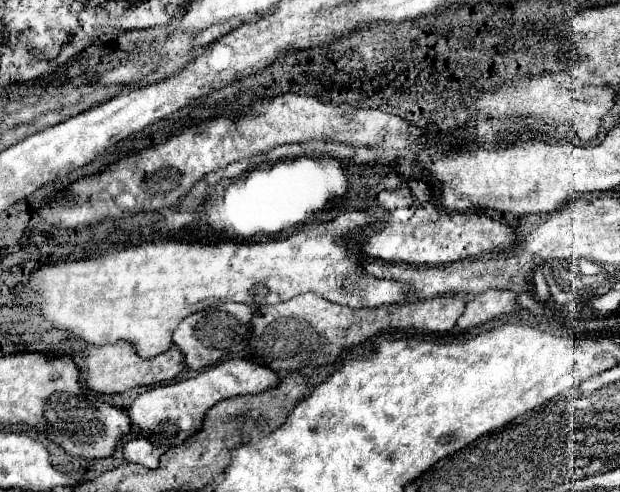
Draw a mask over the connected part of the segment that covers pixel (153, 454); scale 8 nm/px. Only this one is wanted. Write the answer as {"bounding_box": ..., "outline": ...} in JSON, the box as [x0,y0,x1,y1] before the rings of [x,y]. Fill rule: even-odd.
{"bounding_box":[124,437,164,467],"outline":[[[138,437],[124,443],[124,459],[128,463],[138,463],[144,467],[158,467],[158,459],[164,453],[162,447],[154,447],[148,439]]]}

